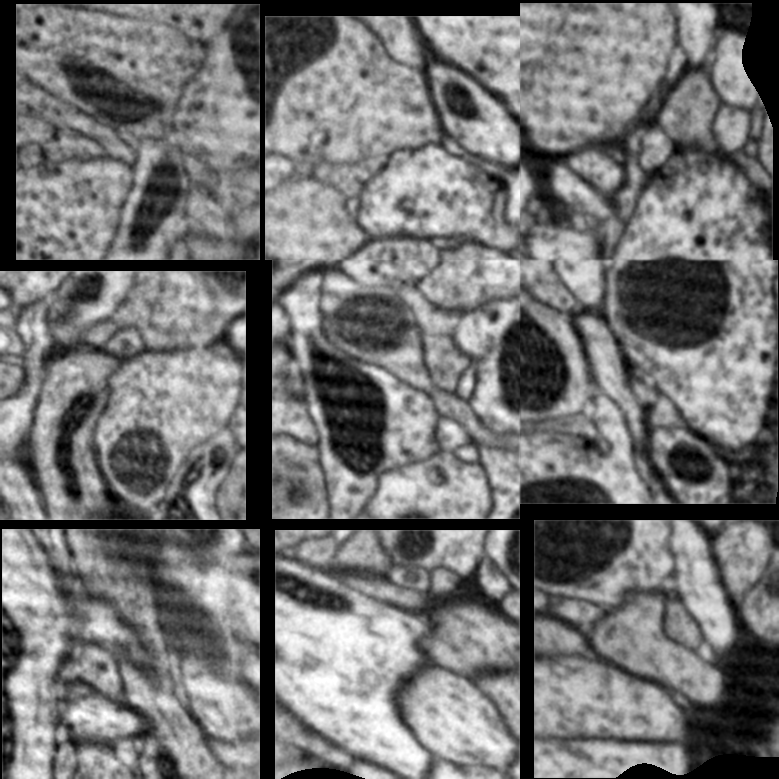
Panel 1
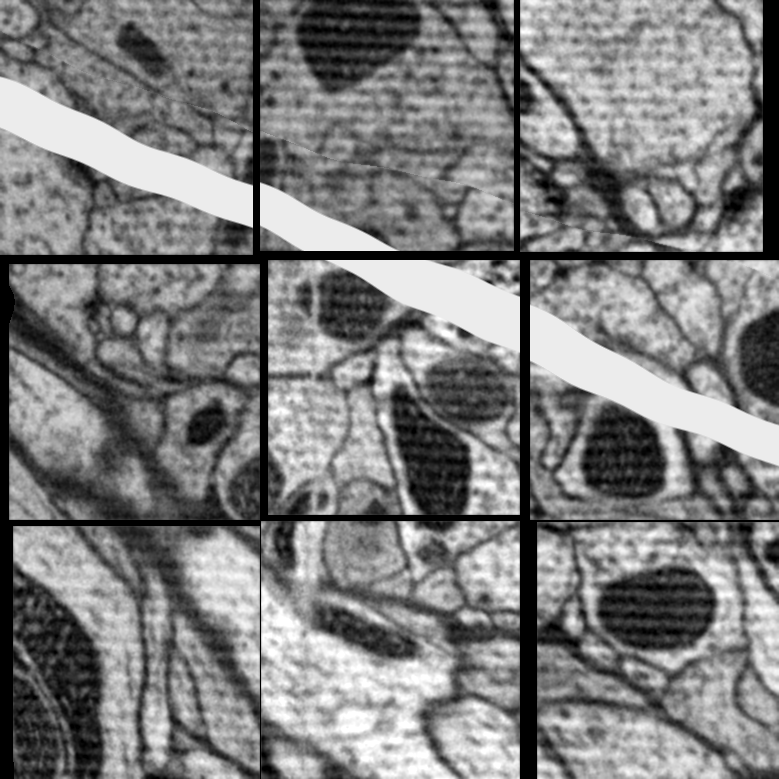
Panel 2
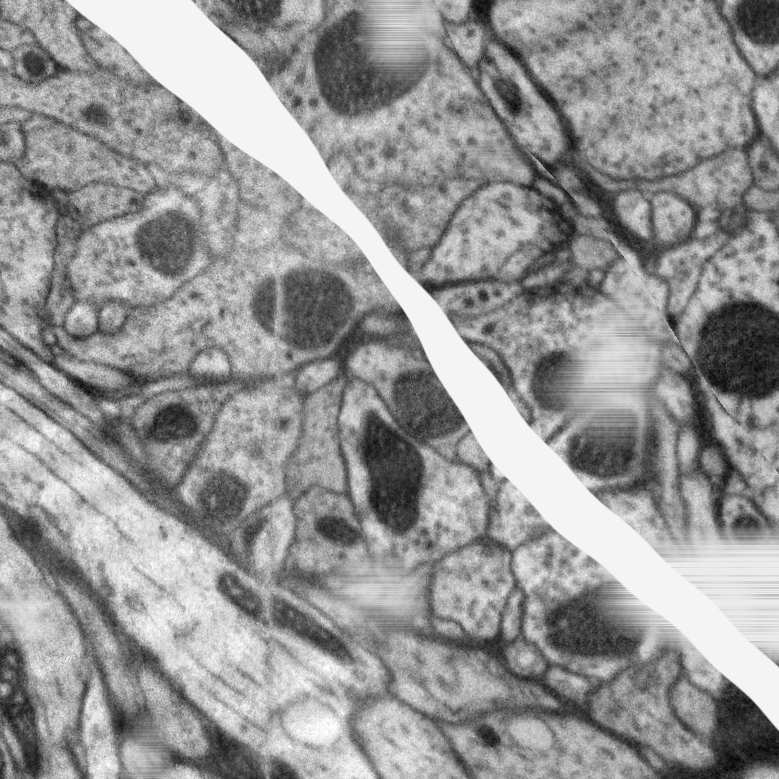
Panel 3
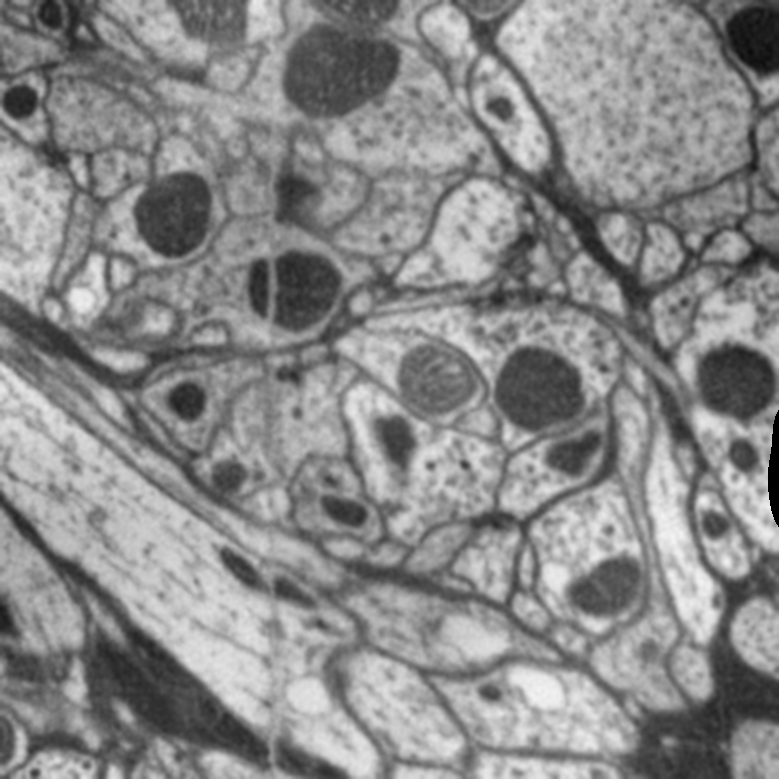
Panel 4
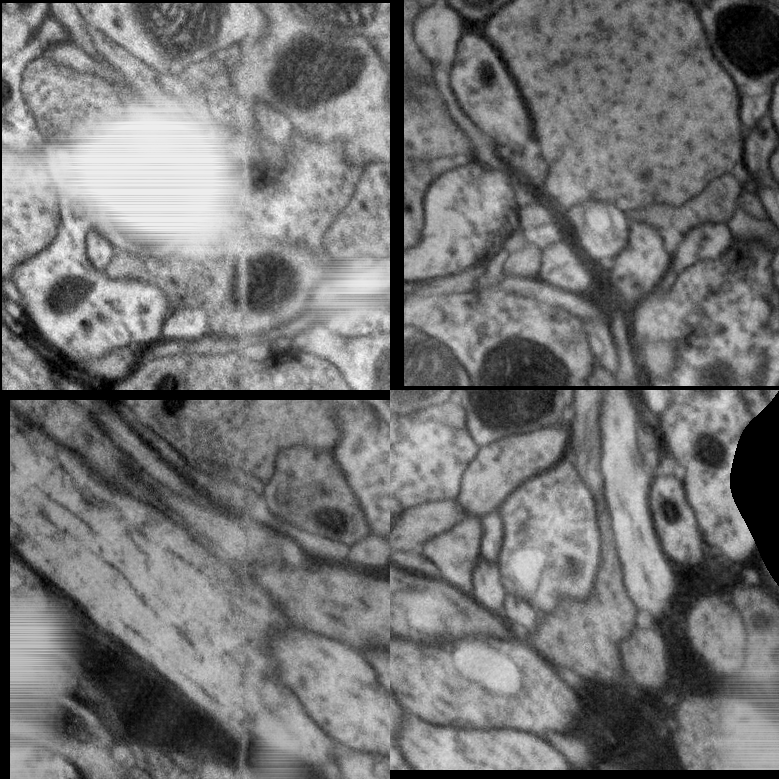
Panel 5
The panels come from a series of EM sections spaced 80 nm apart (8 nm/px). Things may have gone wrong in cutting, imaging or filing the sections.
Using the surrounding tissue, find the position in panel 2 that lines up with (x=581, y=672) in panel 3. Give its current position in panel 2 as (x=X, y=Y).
(x=644, y=653)

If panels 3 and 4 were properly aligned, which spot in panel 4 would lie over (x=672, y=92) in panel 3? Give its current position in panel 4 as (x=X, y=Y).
(x=672, y=114)

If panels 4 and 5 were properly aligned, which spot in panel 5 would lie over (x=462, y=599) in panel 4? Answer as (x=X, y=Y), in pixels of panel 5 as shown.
(x=425, y=586)

